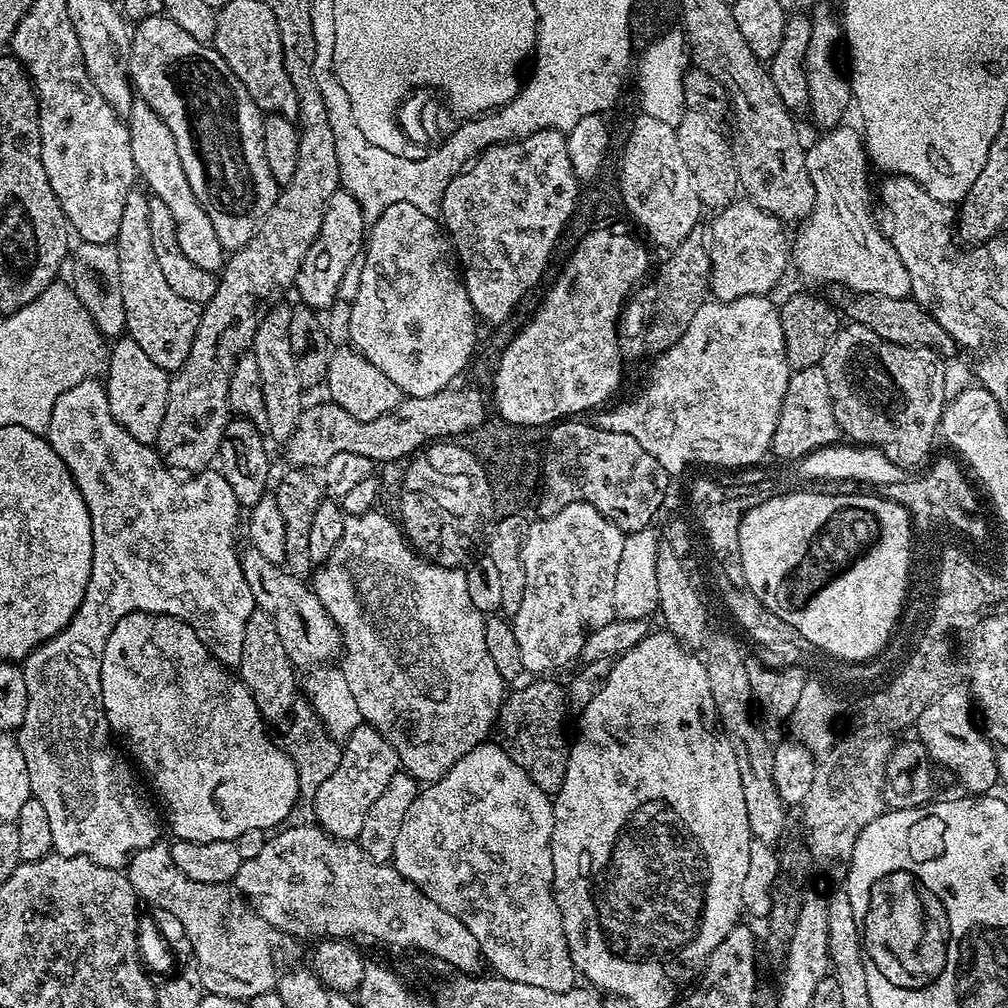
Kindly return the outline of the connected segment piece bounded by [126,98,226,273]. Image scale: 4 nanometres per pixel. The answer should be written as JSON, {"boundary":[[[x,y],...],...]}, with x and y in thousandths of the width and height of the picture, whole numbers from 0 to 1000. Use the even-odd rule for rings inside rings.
{"boundary":[[[138,97],[132,98],[125,122],[129,133],[129,153],[133,153],[136,176],[141,177],[142,182],[143,179],[147,182],[145,187],[151,194],[161,196],[161,200],[169,204],[181,252],[185,252],[188,260],[200,264],[205,270],[217,271],[222,264],[224,247],[220,240],[216,240],[212,220],[208,220],[208,212],[200,208],[200,200],[196,200],[192,188],[185,177],[185,169],[181,169],[181,157],[177,157],[177,145],[173,145],[173,133],[169,133],[169,125],[165,125],[165,121],[161,121],[152,107]]]}

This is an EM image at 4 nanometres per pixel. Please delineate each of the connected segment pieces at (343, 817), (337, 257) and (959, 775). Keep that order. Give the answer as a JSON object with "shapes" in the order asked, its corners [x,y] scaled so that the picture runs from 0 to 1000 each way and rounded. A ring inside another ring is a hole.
{"shapes":[[[[360,716],[340,735],[337,746],[338,755],[331,768],[313,779],[313,791],[310,794],[310,802],[313,805],[312,813],[330,833],[352,834],[357,828],[359,814],[363,813],[367,800],[371,800],[375,788],[383,784],[387,772],[398,765],[397,753],[391,740],[387,740],[387,736],[379,732],[379,728]]],[[[340,188],[333,190],[327,200],[323,200],[323,212],[319,212],[319,228],[315,228],[312,244],[304,248],[304,256],[294,273],[292,290],[299,294],[297,297],[313,308],[332,303],[335,284],[339,284],[339,276],[343,273],[343,264],[354,258],[362,242],[363,219],[359,204],[353,199],[351,192]]],[[[959,682],[944,683],[933,694],[927,694],[910,712],[907,726],[913,737],[919,740],[926,759],[933,761],[934,758],[956,781],[957,787],[980,788],[987,783],[984,781],[992,766],[988,759],[989,743],[966,713],[966,695]]]]}

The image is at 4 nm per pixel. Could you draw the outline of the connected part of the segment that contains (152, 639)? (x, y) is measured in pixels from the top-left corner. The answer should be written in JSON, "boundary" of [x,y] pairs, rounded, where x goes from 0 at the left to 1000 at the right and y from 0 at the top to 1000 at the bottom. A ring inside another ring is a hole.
{"boundary":[[[127,607],[117,615],[113,625],[109,627],[109,632],[105,635],[105,643],[102,645],[101,651],[99,676],[101,677],[102,706],[107,721],[116,731],[119,729],[125,732],[125,738],[134,752],[132,752],[132,755],[137,760],[138,758],[141,760],[144,766],[142,766],[142,769],[145,774],[146,772],[148,774],[146,774],[148,781],[153,782],[152,787],[157,794],[158,792],[160,794],[158,794],[160,801],[167,802],[165,817],[166,820],[167,817],[171,820],[172,826],[170,828],[174,832],[188,833],[188,835],[237,834],[238,829],[244,827],[244,823],[252,823],[253,821],[270,823],[285,814],[282,813],[289,808],[290,801],[293,800],[294,793],[297,792],[298,785],[300,785],[300,779],[296,774],[296,766],[294,766],[292,758],[281,746],[277,737],[266,731],[266,726],[262,723],[264,715],[258,709],[250,688],[247,687],[242,676],[207,646],[206,642],[196,633],[196,629],[193,629],[191,623],[183,615],[163,608]]]}

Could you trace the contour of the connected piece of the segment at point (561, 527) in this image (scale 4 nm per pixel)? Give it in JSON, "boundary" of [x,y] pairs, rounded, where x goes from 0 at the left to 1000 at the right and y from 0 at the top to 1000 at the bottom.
{"boundary":[[[574,496],[556,504],[554,510],[529,515],[518,542],[518,562],[522,565],[522,585],[518,601],[507,612],[514,645],[518,645],[521,668],[548,669],[551,663],[570,660],[581,641],[581,633],[593,621],[601,621],[611,611],[609,605],[609,573],[613,570],[613,557],[617,555],[620,528],[605,518],[589,502]]]}

